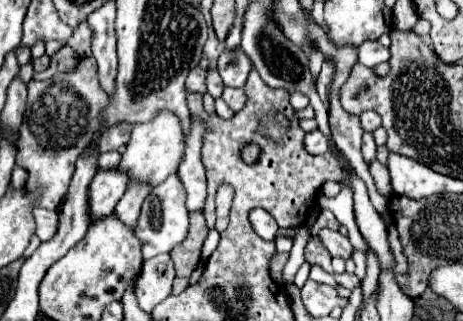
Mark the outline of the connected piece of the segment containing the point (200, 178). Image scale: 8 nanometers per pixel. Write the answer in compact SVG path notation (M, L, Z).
M190 116L191 133L186 137L186 152L178 168L178 176L188 192L186 208L188 212L200 212L206 202L206 176L202 166L202 136L206 134L206 124L194 116Z

